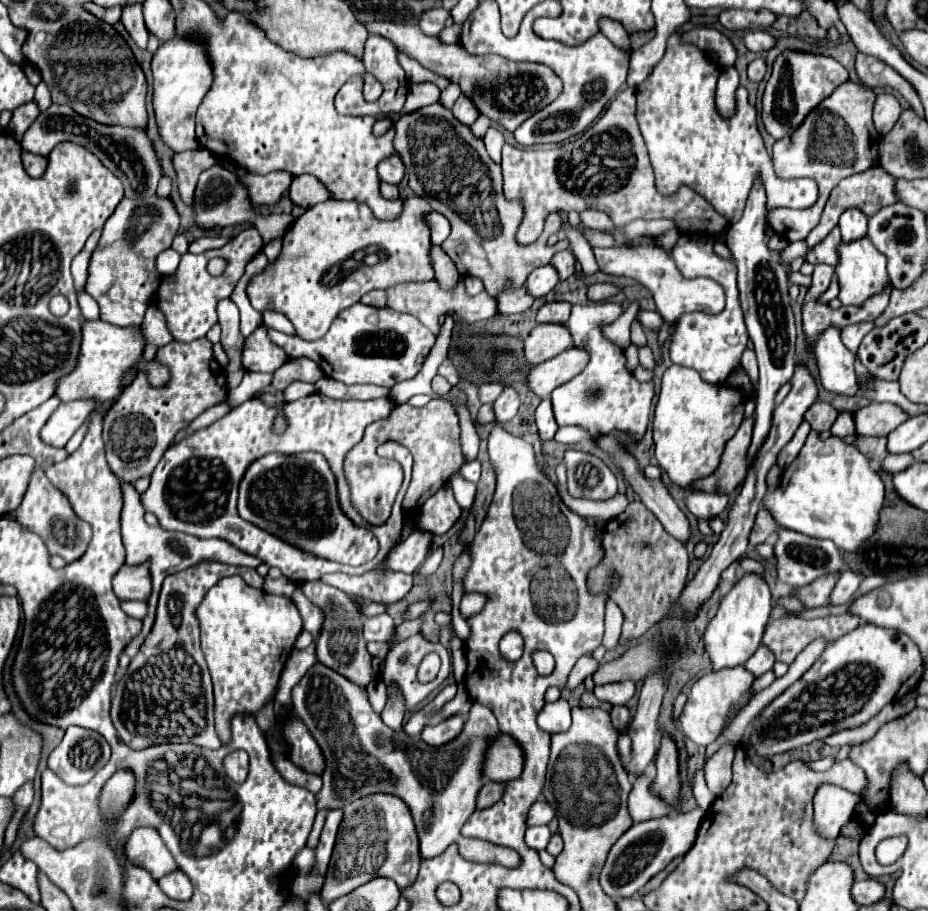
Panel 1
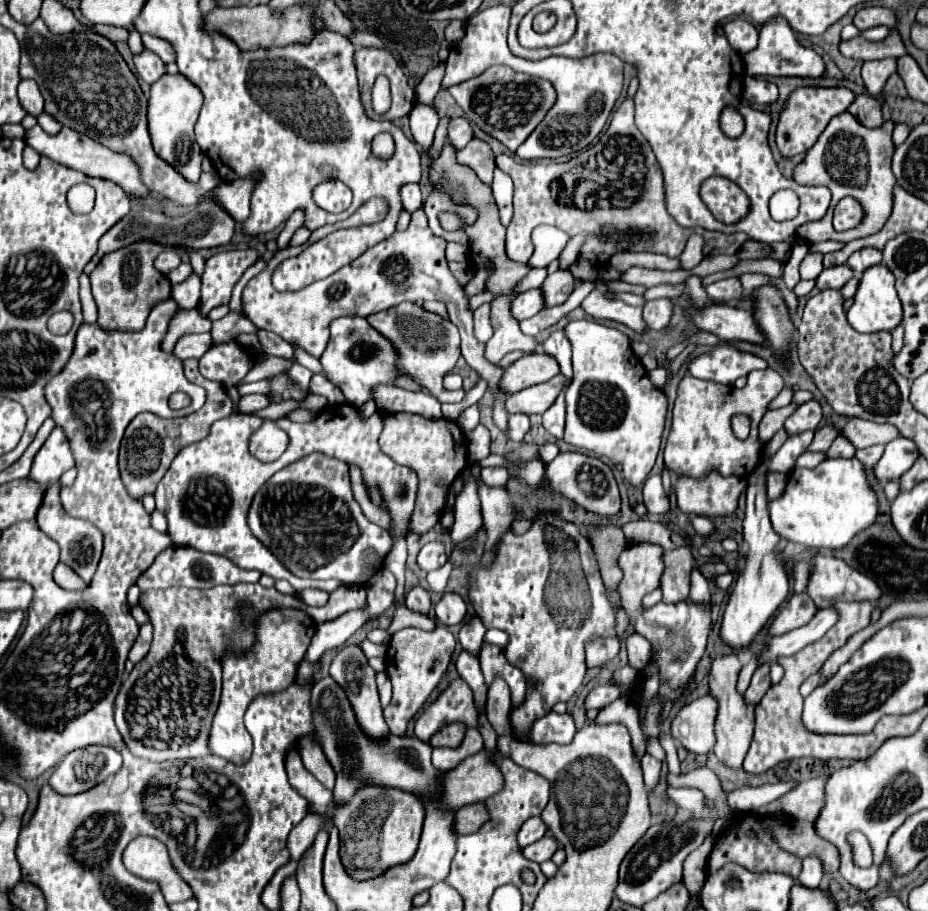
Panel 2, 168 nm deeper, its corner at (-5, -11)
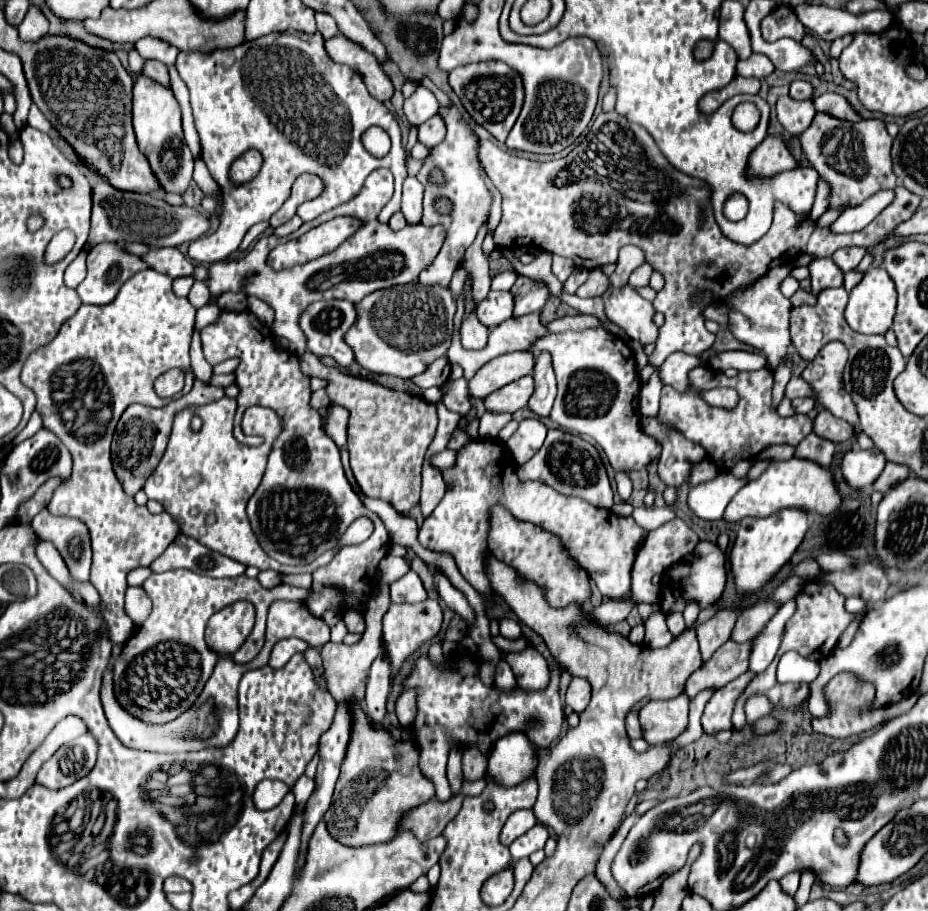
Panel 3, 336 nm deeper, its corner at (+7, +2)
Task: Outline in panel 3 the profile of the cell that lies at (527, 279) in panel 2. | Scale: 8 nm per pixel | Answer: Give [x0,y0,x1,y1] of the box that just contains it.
[492,268,518,290]

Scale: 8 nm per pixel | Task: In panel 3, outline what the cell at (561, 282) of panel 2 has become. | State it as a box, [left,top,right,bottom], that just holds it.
[512,276,550,316]

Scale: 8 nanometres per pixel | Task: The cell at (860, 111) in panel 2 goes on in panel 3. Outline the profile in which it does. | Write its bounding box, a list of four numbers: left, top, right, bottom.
[814,94,862,122]

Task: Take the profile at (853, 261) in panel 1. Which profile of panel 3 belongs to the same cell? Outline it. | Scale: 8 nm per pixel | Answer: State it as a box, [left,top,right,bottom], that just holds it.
[844,266,896,334]

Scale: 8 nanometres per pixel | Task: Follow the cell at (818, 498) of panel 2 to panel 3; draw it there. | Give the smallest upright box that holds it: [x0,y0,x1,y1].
[724,456,842,522]

